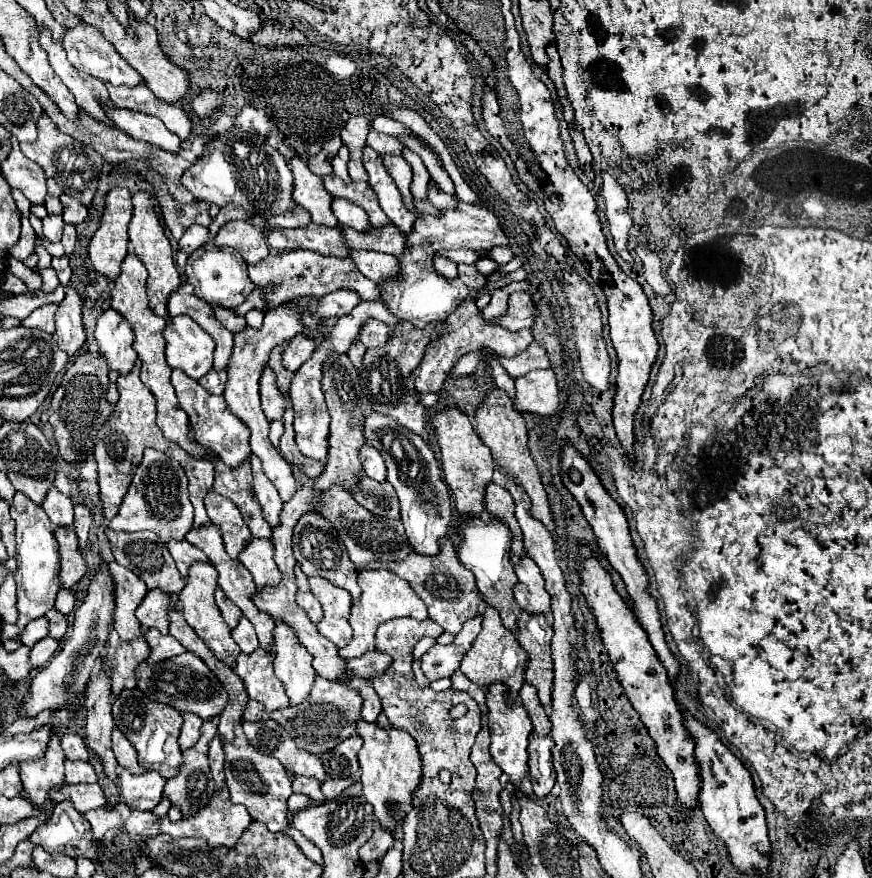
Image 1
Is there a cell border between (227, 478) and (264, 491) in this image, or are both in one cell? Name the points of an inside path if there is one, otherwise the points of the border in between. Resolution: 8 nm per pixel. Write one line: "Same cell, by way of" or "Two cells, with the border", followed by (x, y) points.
Two cells, with the border (249, 459), (252, 467), (252, 484), (255, 489), (255, 497), (261, 506), (265, 521), (271, 526), (272, 530)

